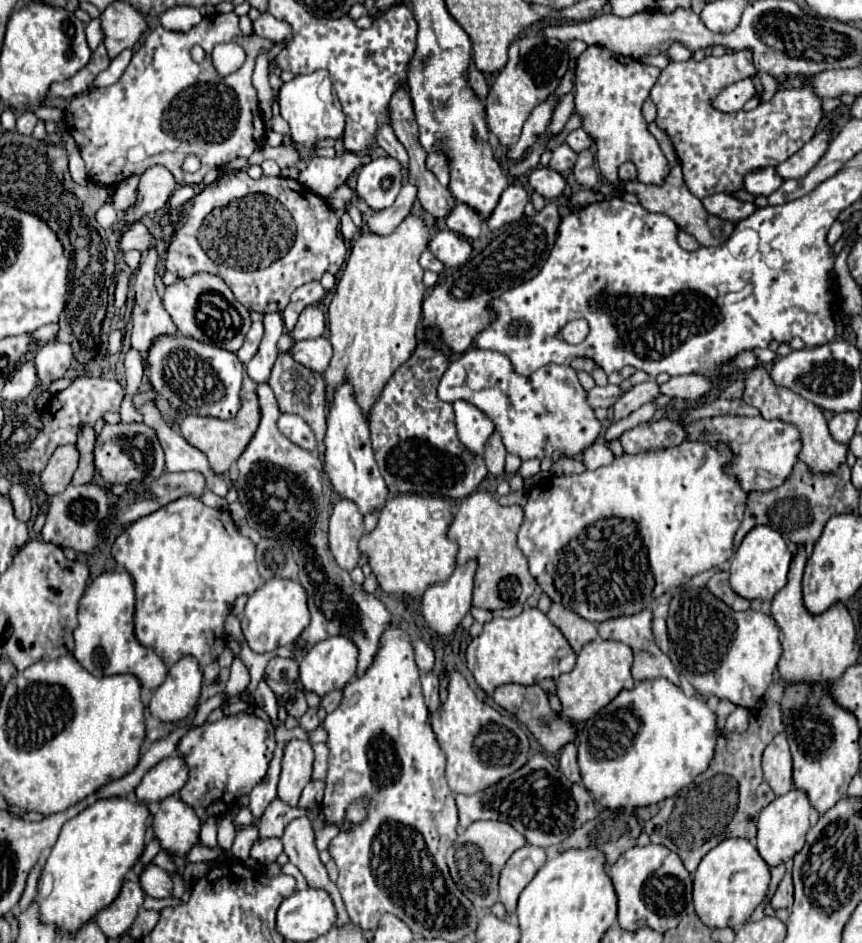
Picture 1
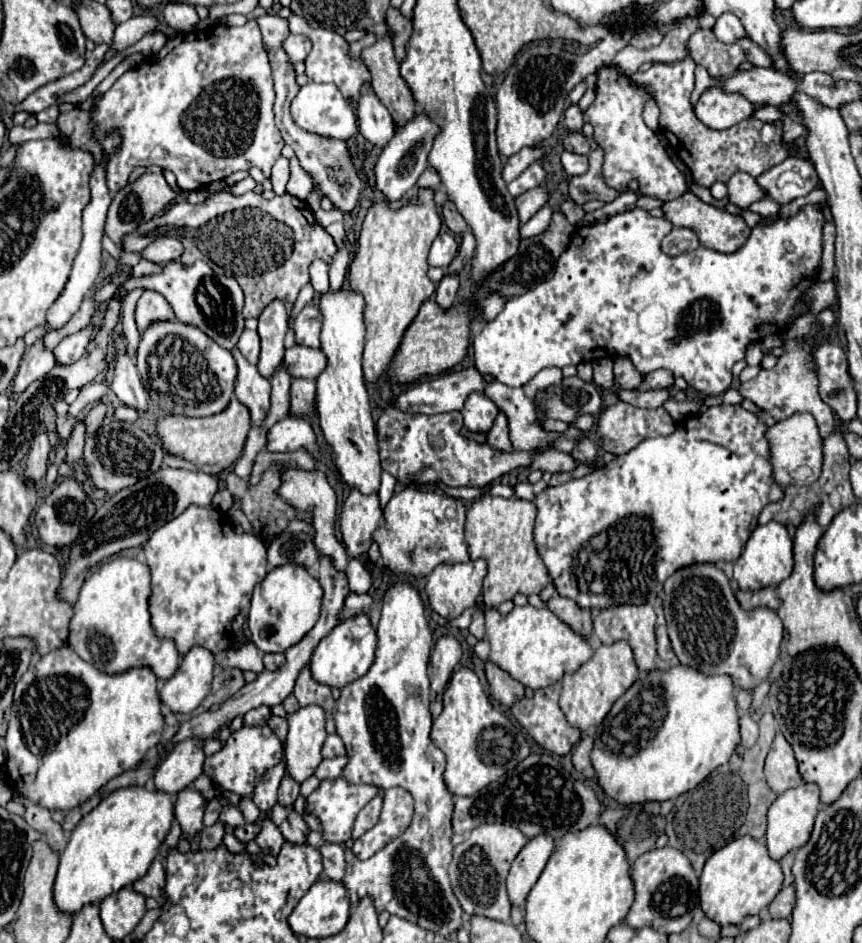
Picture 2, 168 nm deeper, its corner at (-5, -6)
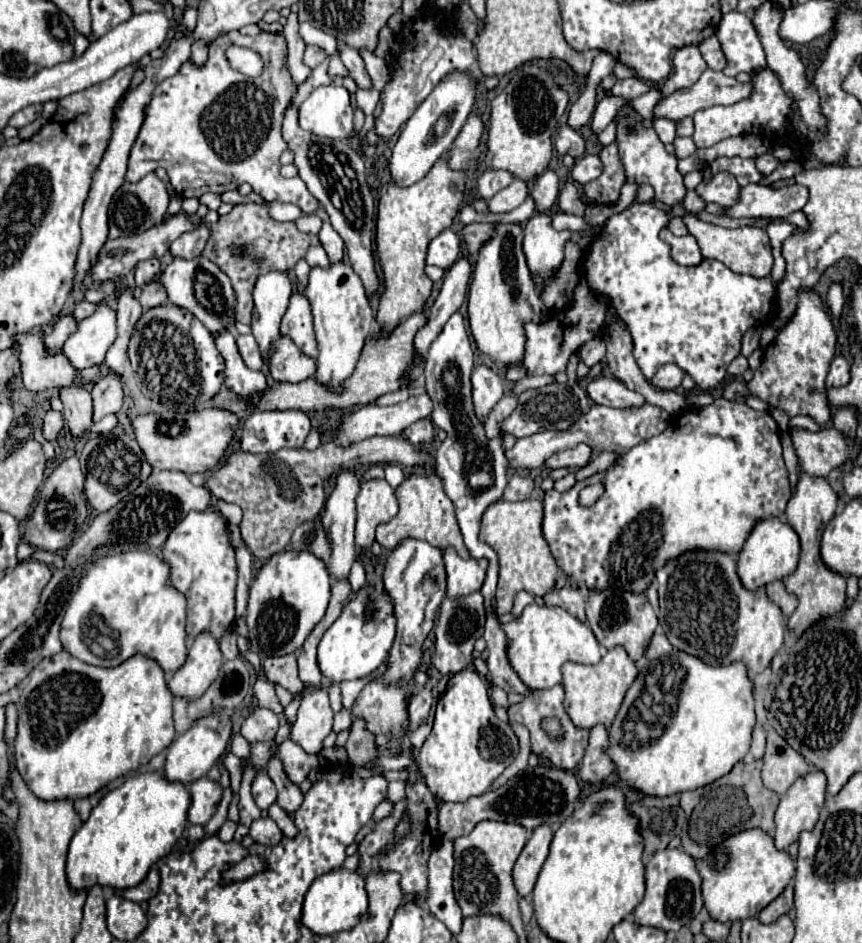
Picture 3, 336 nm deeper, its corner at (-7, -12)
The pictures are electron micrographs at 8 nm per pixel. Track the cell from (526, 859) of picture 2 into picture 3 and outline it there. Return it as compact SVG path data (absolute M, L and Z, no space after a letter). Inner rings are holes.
M538 826L530 840L526 842L520 858L516 860L516 866L514 866L514 886L518 890L518 894L526 900L530 900L530 894L532 894L532 888L536 884L536 878L542 870L542 864L544 860L548 858L548 852L550 852L550 844L552 844L552 830L550 826Z

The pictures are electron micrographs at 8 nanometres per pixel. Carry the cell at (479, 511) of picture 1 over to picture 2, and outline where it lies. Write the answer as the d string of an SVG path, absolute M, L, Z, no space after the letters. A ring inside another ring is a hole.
M484 496L472 502L472 506L466 512L466 544L468 544L468 552L470 558L484 558L488 562L488 574L484 578L484 604L490 608L500 606L506 600L512 600L514 594L538 594L542 592L542 588L550 582L548 578L548 570L538 554L534 536L532 536L532 528L534 528L534 520L536 520L536 506L534 502L528 500L518 500L518 498L502 498L502 496Z

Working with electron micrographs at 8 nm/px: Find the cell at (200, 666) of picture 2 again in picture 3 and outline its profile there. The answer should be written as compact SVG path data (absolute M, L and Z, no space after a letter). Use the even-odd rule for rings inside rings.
M208 632L196 636L184 666L176 670L168 682L170 692L174 694L174 698L184 700L200 698L218 676L220 664L222 654L218 642Z

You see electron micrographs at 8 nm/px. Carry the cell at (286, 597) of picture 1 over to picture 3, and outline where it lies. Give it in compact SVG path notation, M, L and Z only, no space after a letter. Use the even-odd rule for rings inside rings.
M310 552L274 554L258 572L248 598L248 638L260 658L296 652L322 620L330 600L330 576L322 560Z

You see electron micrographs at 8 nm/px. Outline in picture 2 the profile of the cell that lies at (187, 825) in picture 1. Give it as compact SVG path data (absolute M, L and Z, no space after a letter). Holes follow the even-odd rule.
M192 786L184 788L174 802L174 814L176 820L182 826L182 832L186 838L194 838L202 830L202 816L206 808L206 798L194 790Z

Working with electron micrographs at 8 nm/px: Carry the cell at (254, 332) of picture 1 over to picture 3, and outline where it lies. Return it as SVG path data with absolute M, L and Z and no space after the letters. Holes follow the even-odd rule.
M252 334L238 336L236 344L238 344L238 350L240 350L242 360L246 362L246 366L252 368L252 370L260 370L264 362L262 362L262 356L260 356L260 350L258 350L258 344L256 344L254 336Z

